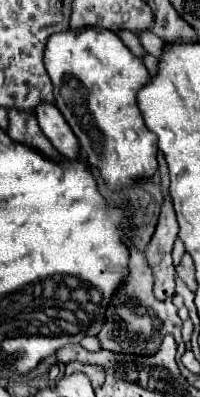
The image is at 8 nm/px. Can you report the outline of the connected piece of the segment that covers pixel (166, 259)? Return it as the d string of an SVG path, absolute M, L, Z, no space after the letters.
M170 196L162 202L162 214L158 218L156 232L148 244L144 256L156 272L156 296L158 300L168 298L174 292L174 264L172 264L172 246L178 236L178 222L172 208Z

